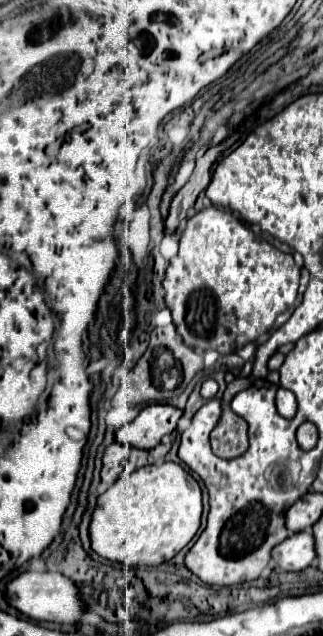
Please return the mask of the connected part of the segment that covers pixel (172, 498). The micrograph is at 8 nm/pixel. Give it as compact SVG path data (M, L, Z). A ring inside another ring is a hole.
M164 462L122 476L98 496L90 522L92 548L126 566L158 566L172 560L198 532L202 522L202 488L180 464Z

